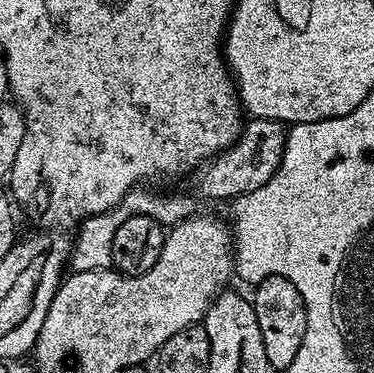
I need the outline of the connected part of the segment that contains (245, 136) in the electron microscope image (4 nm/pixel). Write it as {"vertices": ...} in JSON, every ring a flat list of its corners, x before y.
{"vertices":[[250,118,230,147,221,150,193,171,194,186,199,190,197,193,203,199,233,200,256,192,256,188,264,188,264,184,268,184,268,180,272,180,272,176,280,168,286,147,286,131,287,127,276,120]]}

